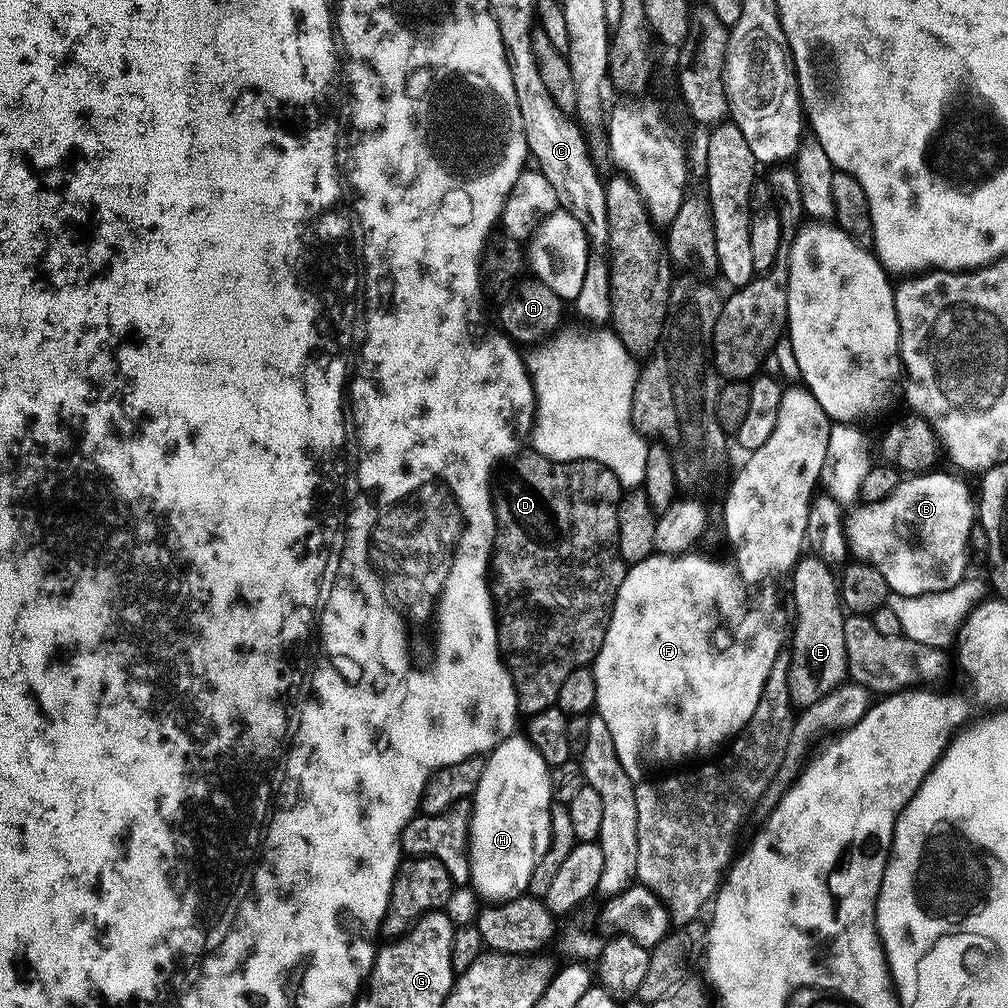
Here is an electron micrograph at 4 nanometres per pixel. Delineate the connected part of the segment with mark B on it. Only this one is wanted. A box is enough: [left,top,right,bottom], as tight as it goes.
[843,470,974,596]

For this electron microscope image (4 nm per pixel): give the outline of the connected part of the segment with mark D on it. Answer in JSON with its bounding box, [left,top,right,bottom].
[490,450,626,716]

